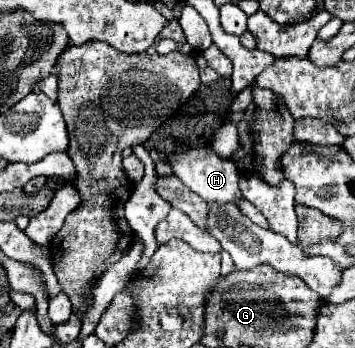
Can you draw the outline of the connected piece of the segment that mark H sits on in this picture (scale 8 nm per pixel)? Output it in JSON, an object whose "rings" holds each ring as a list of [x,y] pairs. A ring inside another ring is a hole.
{"rings":[[[192,148],[188,152],[176,154],[176,160],[172,162],[174,174],[200,198],[204,198],[208,204],[234,204],[240,206],[242,192],[240,192],[240,172],[234,162],[222,160],[218,154],[214,154],[210,148]]]}

